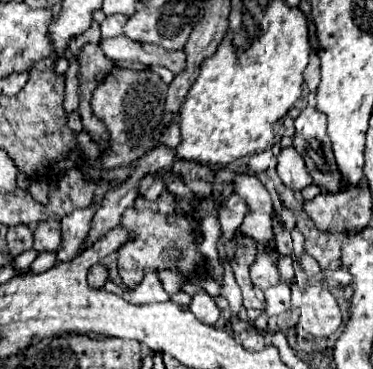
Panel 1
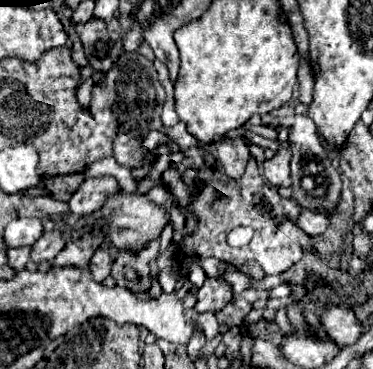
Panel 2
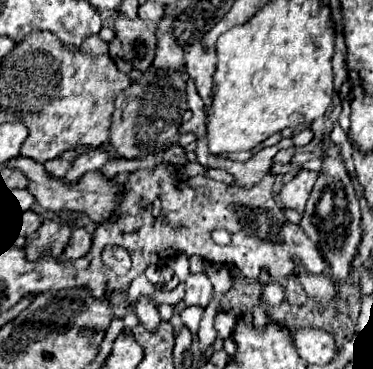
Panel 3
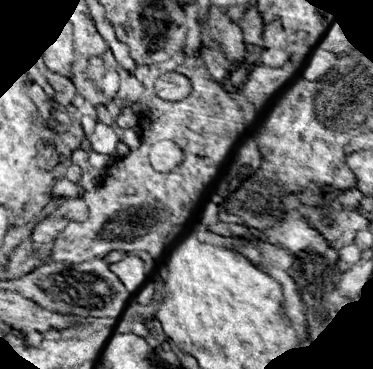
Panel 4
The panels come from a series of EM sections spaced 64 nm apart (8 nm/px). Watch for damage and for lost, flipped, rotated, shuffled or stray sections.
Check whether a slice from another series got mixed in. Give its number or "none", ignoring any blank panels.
none

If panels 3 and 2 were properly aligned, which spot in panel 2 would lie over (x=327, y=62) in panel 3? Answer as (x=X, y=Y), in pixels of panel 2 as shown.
(x=291, y=48)

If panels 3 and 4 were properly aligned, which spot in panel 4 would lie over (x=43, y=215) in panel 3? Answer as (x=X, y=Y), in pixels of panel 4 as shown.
(x=254, y=58)

